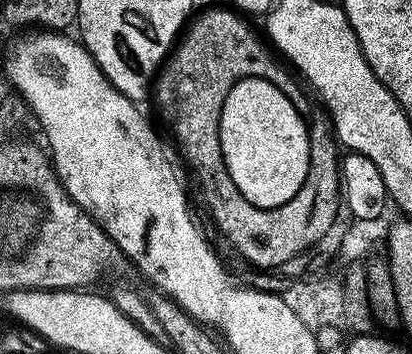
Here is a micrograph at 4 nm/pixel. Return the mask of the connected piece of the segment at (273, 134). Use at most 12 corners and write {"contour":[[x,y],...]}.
{"contour":[[263,78],[228,92],[220,162],[252,204],[300,192],[310,138]]}

